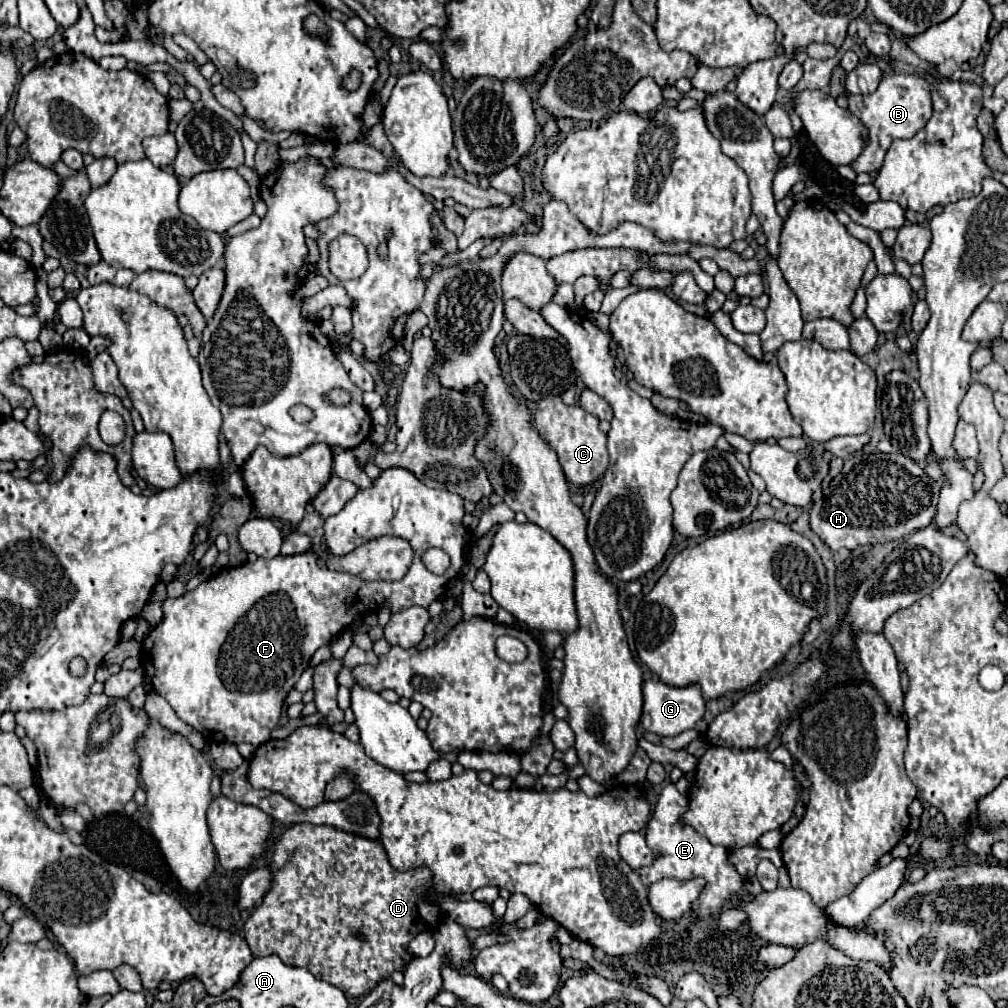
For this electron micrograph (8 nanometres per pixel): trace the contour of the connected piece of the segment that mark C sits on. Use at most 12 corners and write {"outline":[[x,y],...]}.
{"outline":[[559,397],[533,421],[569,483],[585,487],[609,465],[599,419]]}

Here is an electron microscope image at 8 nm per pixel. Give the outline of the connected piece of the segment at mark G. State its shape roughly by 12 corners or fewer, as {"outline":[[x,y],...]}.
{"outline":[[643,683],[641,729],[675,737],[705,715],[697,683]]}

